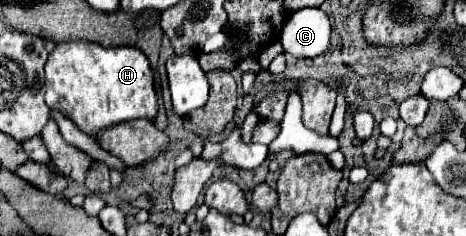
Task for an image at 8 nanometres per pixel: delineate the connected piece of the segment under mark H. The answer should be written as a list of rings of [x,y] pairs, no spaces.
[[[67,41],[55,47],[53,53],[49,53],[49,59],[45,63],[45,101],[47,107],[53,111],[63,113],[67,119],[71,119],[79,131],[83,131],[87,137],[97,141],[97,135],[113,125],[119,125],[123,121],[133,119],[155,119],[157,115],[157,93],[153,85],[153,73],[149,67],[147,57],[135,49],[135,47],[101,47],[97,43],[89,41]]]

